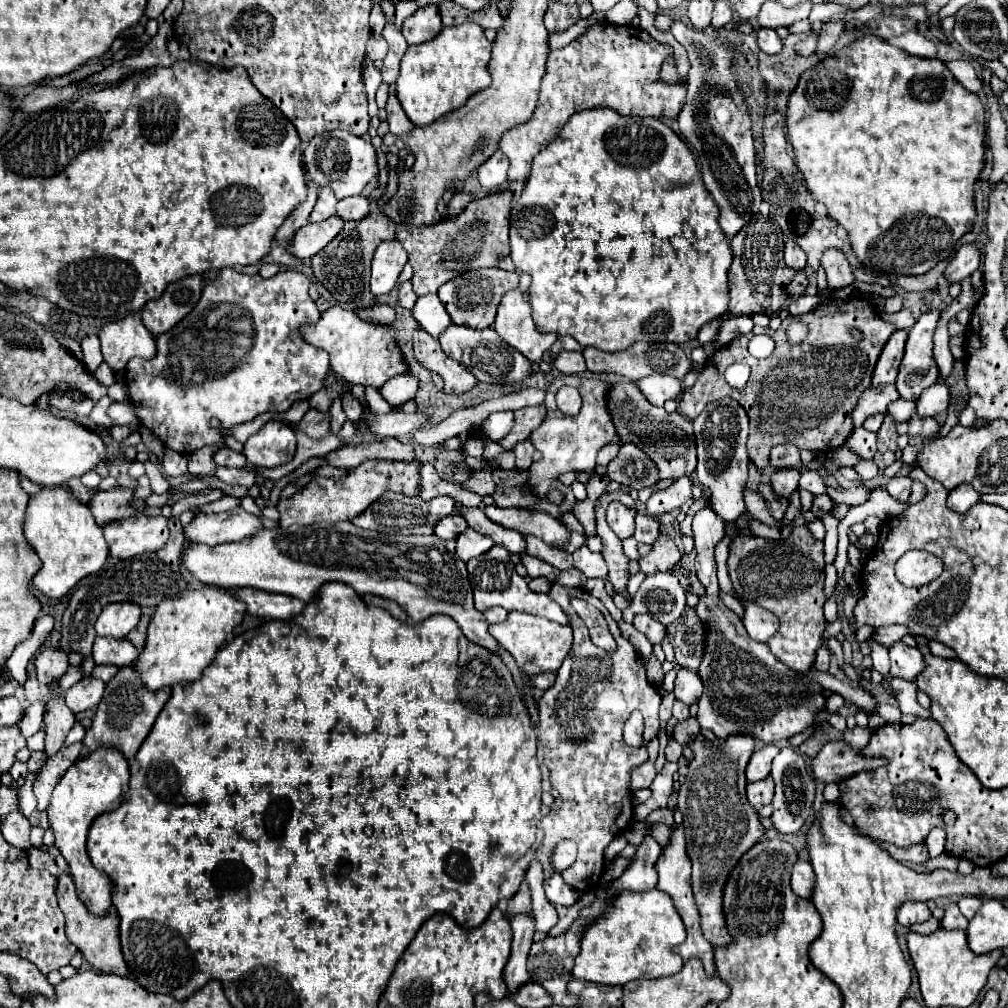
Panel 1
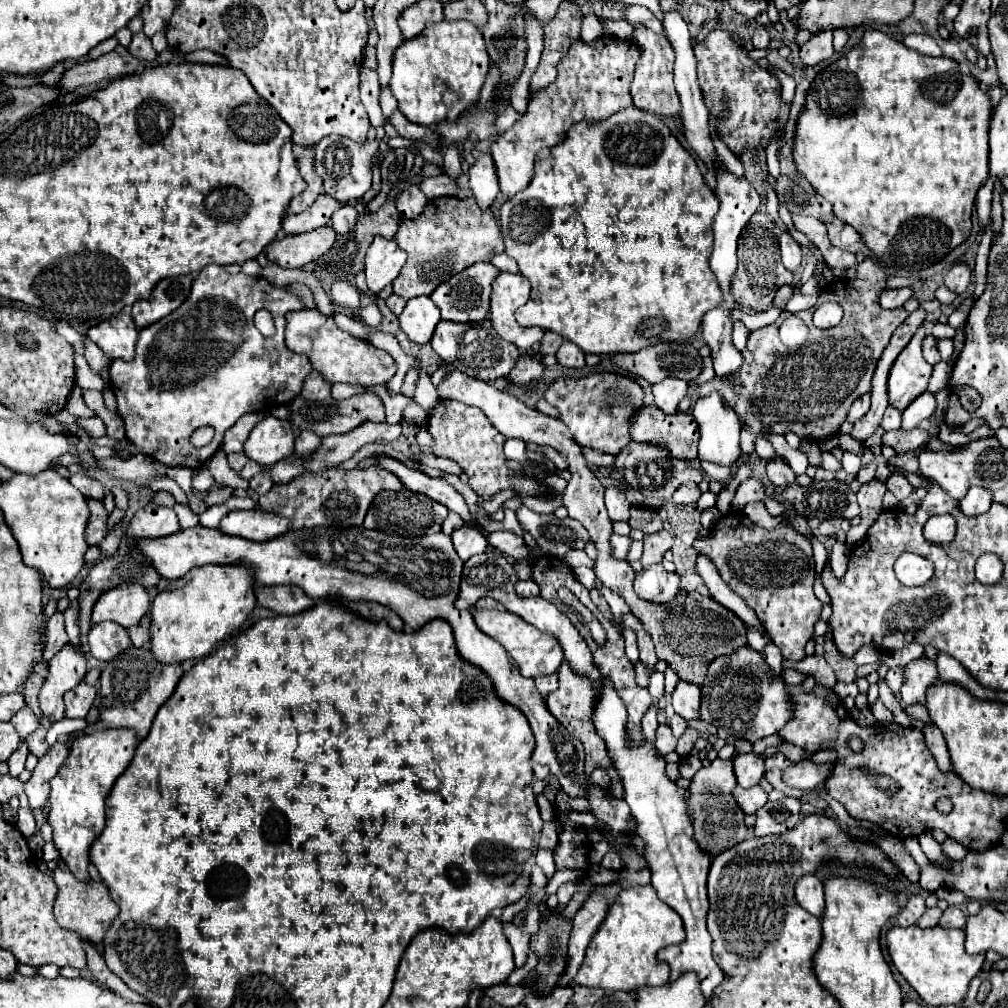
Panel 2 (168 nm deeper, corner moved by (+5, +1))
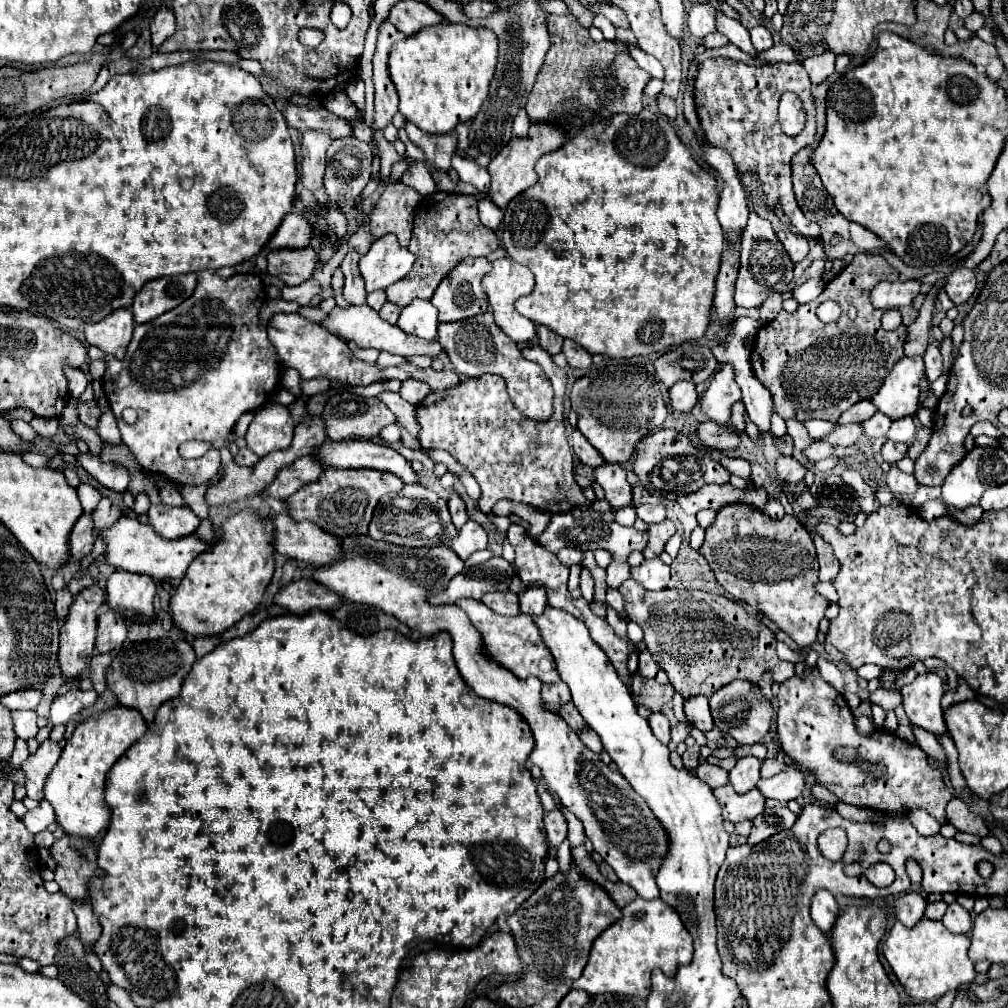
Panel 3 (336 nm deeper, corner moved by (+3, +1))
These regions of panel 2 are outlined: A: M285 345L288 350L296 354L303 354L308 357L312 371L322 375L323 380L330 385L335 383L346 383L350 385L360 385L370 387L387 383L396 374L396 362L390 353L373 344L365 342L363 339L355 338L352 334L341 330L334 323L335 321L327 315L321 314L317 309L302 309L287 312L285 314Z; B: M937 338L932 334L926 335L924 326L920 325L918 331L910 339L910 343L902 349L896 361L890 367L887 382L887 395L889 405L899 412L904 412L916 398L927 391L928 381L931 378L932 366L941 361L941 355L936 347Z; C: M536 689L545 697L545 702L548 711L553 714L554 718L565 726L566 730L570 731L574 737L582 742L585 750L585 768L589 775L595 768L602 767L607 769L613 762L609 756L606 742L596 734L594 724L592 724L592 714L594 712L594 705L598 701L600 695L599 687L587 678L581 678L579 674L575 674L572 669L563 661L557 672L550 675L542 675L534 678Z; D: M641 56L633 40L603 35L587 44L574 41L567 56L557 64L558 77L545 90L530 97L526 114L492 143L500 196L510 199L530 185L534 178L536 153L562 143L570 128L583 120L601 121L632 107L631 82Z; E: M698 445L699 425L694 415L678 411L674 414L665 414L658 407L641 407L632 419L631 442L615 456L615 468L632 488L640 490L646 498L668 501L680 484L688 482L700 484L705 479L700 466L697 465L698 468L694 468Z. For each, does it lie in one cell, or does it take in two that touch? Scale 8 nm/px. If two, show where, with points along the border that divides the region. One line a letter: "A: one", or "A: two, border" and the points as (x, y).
A: one
B: two, border (927, 335), (921, 341), (921, 351), (922, 356), (932, 365)
C: two, border (557, 672), (558, 686), (554, 691), (544, 696)
D: one
E: two, border (631, 441), (657, 444), (674, 457), (694, 462)

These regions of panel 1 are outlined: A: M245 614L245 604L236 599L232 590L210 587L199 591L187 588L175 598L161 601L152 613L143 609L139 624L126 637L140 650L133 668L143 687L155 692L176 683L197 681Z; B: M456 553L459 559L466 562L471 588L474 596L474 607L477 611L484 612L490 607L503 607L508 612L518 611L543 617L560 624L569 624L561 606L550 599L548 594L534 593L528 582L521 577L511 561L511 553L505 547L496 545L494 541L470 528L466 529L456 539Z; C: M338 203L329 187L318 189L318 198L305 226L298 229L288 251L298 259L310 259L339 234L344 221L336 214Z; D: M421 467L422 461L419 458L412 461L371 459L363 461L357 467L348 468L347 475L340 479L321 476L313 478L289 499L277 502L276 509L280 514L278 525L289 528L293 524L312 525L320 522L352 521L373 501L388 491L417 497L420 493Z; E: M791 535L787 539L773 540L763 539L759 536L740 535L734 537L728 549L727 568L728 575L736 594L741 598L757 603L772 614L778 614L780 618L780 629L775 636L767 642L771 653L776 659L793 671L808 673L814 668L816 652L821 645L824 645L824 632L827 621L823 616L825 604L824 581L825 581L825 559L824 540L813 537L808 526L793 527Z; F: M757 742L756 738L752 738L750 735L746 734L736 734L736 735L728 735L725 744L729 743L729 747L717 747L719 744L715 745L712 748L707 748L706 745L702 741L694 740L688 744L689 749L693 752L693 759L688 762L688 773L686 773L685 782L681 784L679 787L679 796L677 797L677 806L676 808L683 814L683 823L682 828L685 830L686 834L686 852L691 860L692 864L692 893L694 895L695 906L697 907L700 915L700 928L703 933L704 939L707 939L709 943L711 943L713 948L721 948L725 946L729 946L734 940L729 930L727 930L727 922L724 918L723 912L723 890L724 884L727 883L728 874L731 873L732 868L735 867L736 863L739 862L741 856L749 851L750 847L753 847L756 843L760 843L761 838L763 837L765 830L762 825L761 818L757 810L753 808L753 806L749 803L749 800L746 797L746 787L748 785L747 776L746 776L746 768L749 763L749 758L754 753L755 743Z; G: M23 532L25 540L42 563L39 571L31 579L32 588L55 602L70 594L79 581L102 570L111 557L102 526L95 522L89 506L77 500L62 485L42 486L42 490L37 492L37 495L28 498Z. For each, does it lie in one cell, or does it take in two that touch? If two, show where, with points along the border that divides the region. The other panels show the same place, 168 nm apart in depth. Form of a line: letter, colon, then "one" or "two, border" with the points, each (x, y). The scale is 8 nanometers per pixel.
A: two, border (152, 613), (147, 632), (141, 650)
B: two, border (495, 545), (478, 556), (471, 557), (465, 561)
C: two, border (335, 214), (321, 221), (308, 222)
D: one
E: one
F: one
G: one

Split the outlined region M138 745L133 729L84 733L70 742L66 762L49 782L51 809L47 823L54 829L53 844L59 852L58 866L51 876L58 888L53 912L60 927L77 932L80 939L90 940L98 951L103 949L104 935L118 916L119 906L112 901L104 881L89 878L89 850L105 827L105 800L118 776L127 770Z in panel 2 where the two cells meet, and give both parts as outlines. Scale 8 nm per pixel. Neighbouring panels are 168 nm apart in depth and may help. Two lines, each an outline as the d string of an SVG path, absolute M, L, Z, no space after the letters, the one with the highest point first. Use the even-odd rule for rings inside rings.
M133 729L97 730L84 733L69 744L66 762L54 778L50 779L49 804L51 809L47 823L54 829L53 844L75 878L89 879L89 850L105 827L105 800L122 772L127 770L139 745Z
M57 859L57 868L53 870L51 876L58 888L57 897L53 906L58 925L62 928L67 928L73 932L77 932L80 939L90 940L98 951L103 949L103 938L107 928L118 916L119 906L112 901L110 891L106 887L106 883L102 880L92 880L89 878L86 881L75 878L72 871L65 865L63 860Z

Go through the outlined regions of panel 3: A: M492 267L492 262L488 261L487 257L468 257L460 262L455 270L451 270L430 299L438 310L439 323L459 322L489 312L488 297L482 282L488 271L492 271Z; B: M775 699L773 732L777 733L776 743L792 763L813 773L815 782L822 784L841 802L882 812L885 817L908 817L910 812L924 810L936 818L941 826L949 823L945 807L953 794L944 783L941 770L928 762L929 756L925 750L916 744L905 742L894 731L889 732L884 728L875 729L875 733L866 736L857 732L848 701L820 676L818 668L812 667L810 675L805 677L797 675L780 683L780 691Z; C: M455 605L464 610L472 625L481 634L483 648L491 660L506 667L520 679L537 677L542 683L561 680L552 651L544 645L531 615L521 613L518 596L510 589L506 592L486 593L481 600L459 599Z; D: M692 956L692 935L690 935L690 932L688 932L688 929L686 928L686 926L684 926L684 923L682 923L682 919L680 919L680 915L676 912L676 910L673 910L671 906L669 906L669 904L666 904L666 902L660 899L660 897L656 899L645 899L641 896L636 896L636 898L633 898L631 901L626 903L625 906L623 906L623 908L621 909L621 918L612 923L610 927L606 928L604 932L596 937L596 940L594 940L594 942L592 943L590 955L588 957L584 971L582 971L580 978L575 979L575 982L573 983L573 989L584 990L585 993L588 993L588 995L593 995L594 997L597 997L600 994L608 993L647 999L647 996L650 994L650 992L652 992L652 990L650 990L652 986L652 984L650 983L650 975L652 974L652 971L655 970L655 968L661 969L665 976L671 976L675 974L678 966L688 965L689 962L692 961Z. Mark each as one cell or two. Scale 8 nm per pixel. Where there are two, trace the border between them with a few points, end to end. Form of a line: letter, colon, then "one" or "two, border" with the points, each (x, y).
A: one
B: one
C: two, border (480, 601), (497, 614), (512, 616), (520, 613)
D: one

